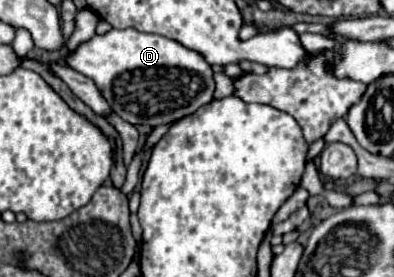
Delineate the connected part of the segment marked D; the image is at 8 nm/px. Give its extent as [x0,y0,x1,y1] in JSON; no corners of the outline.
[66,28,216,128]

